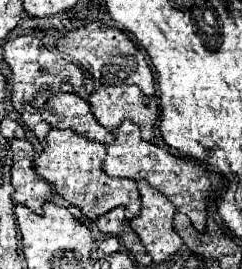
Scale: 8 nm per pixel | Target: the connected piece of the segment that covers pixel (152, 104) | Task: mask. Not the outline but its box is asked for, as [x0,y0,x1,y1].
[87,85,157,141]

